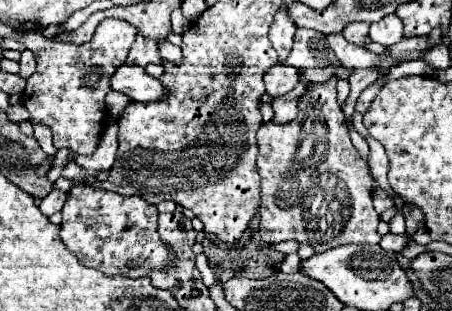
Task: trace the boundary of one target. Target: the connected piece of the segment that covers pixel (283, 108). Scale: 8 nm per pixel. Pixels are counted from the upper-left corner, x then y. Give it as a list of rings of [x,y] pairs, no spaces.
[[[307,84],[295,86],[295,90],[291,90],[291,94],[285,94],[281,98],[273,100],[273,124],[285,124],[291,122],[297,114],[297,98],[299,94],[303,94],[303,88],[307,88]]]

